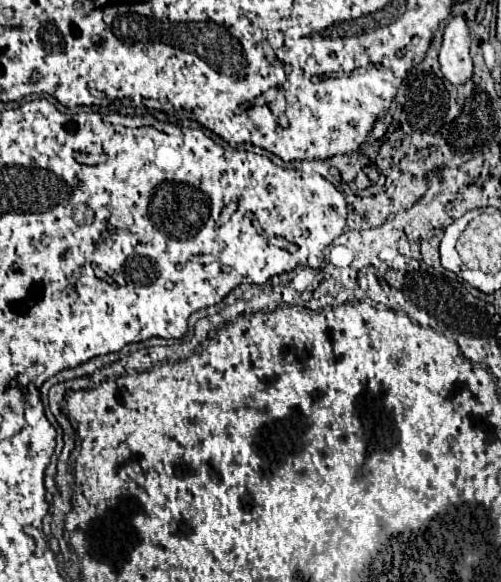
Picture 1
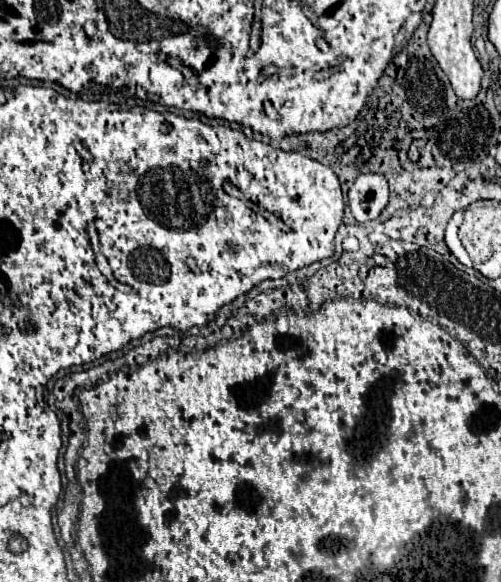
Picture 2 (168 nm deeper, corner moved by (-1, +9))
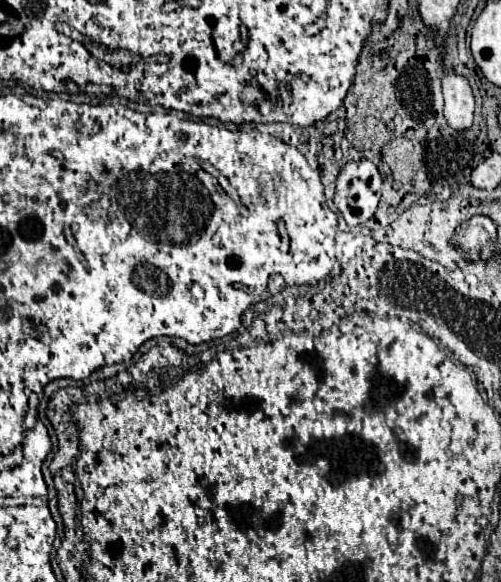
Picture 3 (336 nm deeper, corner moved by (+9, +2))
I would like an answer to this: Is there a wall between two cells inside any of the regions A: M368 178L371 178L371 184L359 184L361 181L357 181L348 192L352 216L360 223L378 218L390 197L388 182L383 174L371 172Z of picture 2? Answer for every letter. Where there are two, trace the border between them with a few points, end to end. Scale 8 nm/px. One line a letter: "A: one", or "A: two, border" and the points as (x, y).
A: one

